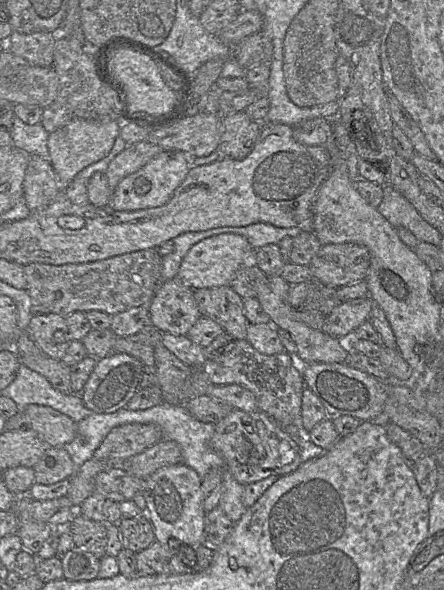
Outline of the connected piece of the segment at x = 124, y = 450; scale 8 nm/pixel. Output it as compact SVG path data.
M132 423L113 428L94 452L93 458L106 463L122 463L163 439L156 424Z

